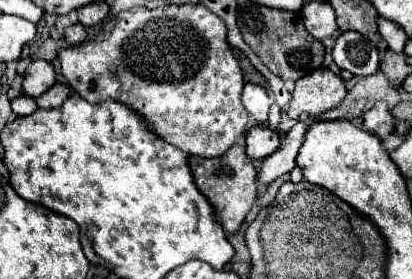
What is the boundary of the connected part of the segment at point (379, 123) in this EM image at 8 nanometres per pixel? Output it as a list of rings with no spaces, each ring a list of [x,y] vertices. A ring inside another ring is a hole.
[[[376,101],[374,107],[364,113],[364,127],[368,131],[374,131],[380,139],[394,131],[394,117],[390,115],[386,101]]]

